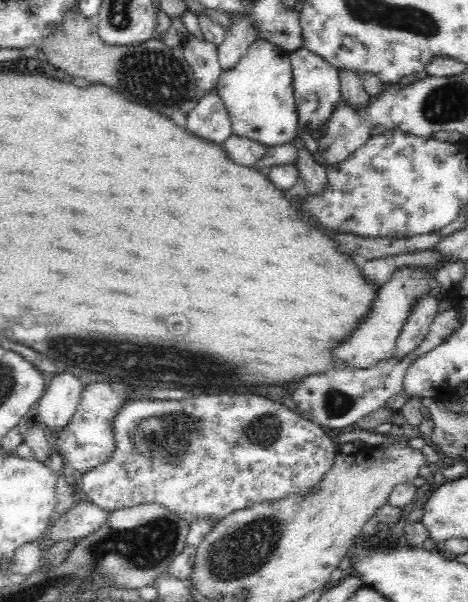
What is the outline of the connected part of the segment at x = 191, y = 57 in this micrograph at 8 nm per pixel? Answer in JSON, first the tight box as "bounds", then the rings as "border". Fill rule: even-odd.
{"bounds":[182,34,223,93],"border":[[[189,34],[182,44],[182,49],[188,65],[195,72],[198,88],[205,93],[215,90],[223,74],[218,61],[218,45],[209,42],[204,35],[202,39],[198,39],[195,35]]]}

